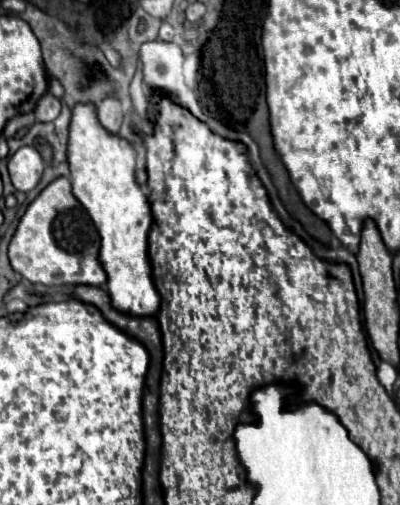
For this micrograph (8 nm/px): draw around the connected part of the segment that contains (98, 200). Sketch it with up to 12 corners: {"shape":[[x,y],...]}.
{"shape":[[93,102],[71,110],[75,198],[101,236],[111,304],[159,310],[137,150]]}

